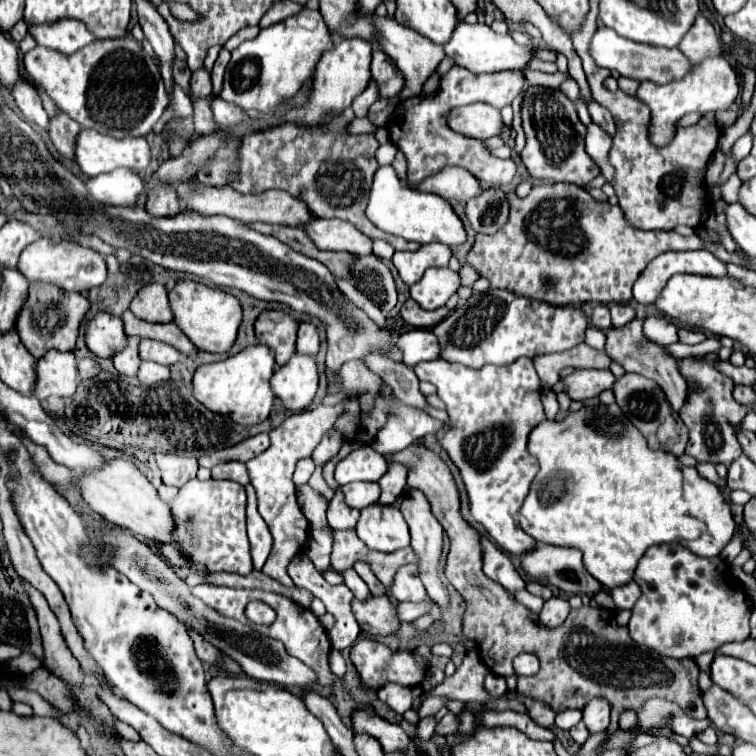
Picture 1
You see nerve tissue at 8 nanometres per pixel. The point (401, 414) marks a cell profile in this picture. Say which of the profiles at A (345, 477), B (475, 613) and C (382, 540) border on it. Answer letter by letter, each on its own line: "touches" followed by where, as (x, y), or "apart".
A: touches (379, 451)
B: touches (402, 449)
C: apart

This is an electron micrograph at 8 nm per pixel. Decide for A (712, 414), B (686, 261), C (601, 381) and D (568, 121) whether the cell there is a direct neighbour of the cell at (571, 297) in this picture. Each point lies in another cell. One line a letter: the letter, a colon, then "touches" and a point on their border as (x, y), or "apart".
A: apart
B: touches (656, 257)
C: apart
D: touches (560, 182)

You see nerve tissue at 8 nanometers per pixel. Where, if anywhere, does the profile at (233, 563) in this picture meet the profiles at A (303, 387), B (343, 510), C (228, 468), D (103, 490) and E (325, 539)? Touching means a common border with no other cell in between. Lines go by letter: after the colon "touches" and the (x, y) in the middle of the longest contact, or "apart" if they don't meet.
A: apart
B: apart
C: touches (229, 479)
D: touches (175, 526)
E: apart

